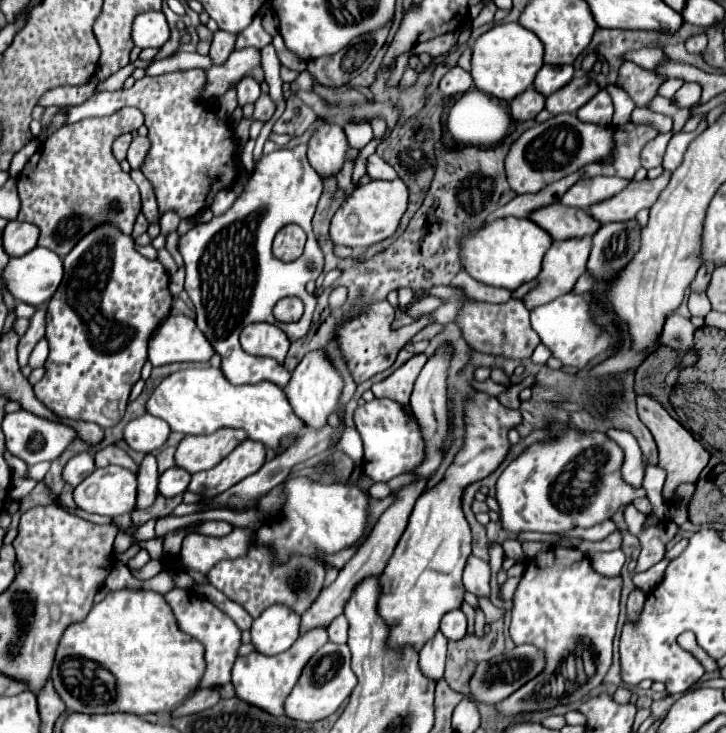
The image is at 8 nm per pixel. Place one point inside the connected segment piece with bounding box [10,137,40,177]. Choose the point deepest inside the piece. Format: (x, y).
(19, 161)

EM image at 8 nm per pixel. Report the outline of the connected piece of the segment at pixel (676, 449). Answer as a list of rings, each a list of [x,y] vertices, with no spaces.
[[[640,395],[636,399],[638,403],[638,415],[642,419],[642,423],[650,429],[650,433],[654,435],[654,441],[658,445],[658,467],[662,467],[666,471],[666,481],[664,481],[664,489],[662,489],[662,499],[666,505],[672,505],[676,499],[676,487],[680,483],[696,483],[700,471],[706,467],[710,455],[708,451],[676,421],[670,417],[670,413],[654,399],[648,395]]]

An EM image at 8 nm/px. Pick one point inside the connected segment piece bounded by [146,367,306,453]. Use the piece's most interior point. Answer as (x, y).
(197, 401)

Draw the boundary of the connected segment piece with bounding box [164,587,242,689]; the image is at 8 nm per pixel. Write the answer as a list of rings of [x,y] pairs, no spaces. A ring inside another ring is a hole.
[[[174,587],[172,591],[168,591],[164,595],[164,599],[170,603],[174,615],[176,615],[176,621],[178,621],[178,627],[192,635],[194,639],[198,639],[204,649],[206,649],[206,673],[202,677],[202,683],[200,683],[200,689],[202,687],[222,687],[226,683],[230,683],[232,679],[232,663],[236,661],[238,657],[238,649],[242,645],[242,631],[236,627],[236,623],[224,615],[214,603],[210,603],[208,599],[200,597],[200,595],[192,595],[184,589],[178,589]]]

